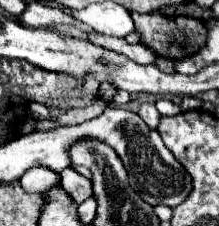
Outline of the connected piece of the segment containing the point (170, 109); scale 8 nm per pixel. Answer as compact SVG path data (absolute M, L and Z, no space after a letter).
M160 99L156 102L156 108L161 116L175 116L181 112L179 105L174 104L171 100Z

